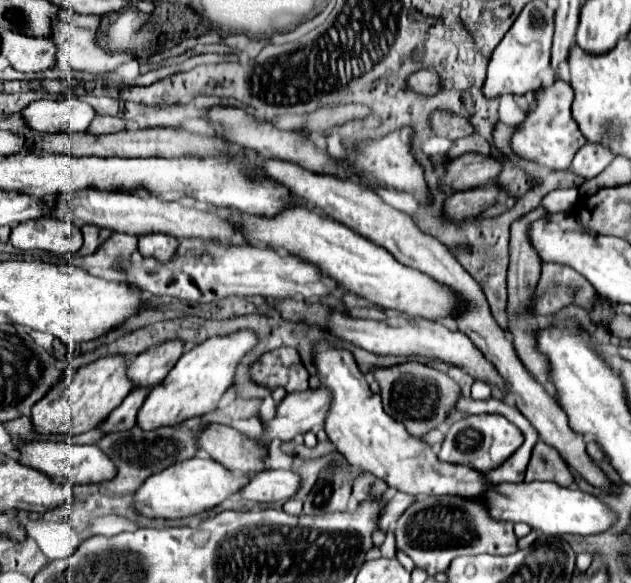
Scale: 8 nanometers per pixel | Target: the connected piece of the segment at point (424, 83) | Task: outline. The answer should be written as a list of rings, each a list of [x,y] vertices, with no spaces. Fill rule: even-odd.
[[[421,70],[421,72],[415,72],[411,78],[409,78],[409,88],[415,90],[415,92],[421,92],[421,94],[435,94],[439,90],[439,78],[435,72],[427,72],[427,70]]]

